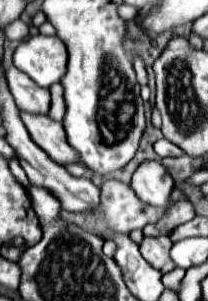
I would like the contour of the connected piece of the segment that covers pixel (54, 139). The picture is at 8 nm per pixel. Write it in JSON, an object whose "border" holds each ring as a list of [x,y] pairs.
{"border":[[[20,113],[32,141],[40,145],[56,163],[66,165],[78,161],[74,149],[66,143],[66,133],[62,123],[50,119],[48,115],[34,115],[34,113]]]}

